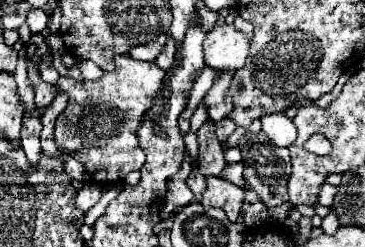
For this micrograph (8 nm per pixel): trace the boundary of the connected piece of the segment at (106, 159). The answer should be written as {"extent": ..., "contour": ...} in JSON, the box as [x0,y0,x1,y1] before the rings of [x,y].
{"extent":[55,56,165,186],"contour":[[[117,56],[115,60],[117,68],[113,72],[105,72],[99,80],[95,82],[77,82],[73,78],[59,78],[57,92],[67,92],[69,94],[69,106],[67,110],[57,118],[55,124],[55,142],[59,148],[67,148],[67,152],[73,154],[79,162],[83,162],[85,170],[95,176],[95,182],[99,186],[113,186],[119,184],[129,172],[139,170],[145,162],[145,154],[137,142],[137,130],[143,122],[145,112],[153,106],[153,100],[159,96],[163,88],[163,76],[165,70],[161,70],[155,62],[139,62],[131,56]]]}

